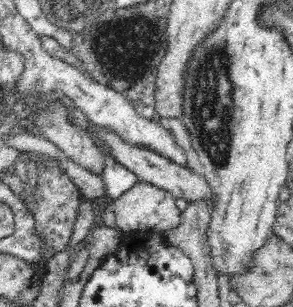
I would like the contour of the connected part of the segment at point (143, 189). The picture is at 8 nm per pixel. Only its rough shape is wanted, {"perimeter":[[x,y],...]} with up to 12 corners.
{"perimeter":[[138,181],[113,200],[122,232],[181,222],[175,195]]}

